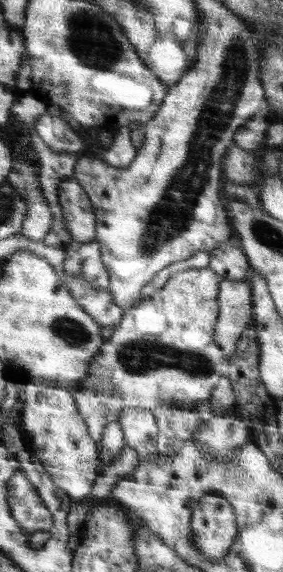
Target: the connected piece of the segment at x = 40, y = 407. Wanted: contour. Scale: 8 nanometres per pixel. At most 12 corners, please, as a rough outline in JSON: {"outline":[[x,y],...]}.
{"outline":[[24,378],[22,429],[71,499],[101,470],[68,389]]}

